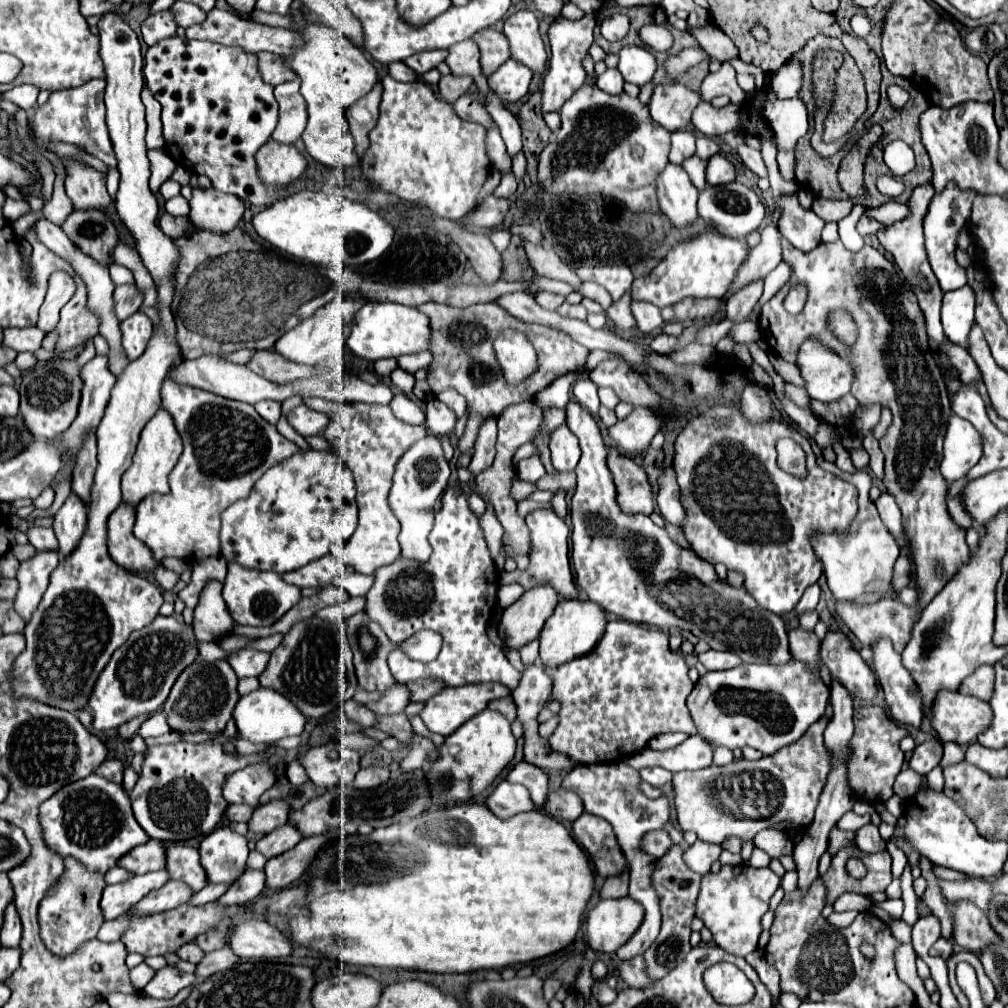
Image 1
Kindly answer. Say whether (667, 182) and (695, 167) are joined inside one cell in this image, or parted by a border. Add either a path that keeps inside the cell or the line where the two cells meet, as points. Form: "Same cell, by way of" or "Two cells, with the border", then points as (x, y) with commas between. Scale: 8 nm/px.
Two cells, with the border (682, 165), (699, 192)

